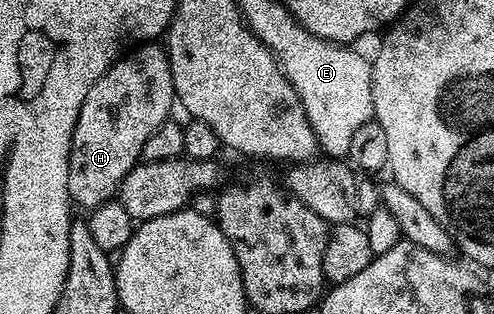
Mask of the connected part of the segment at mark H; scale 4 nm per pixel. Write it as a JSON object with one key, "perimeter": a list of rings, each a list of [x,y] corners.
{"perimeter":[[[147,41],[136,47],[139,48],[132,55],[124,54],[116,59],[113,66],[91,86],[89,93],[85,93],[81,113],[77,113],[77,125],[69,149],[69,197],[76,208],[94,209],[112,202],[118,196],[125,177],[143,159],[145,141],[157,133],[162,123],[172,118],[171,106],[174,108],[177,100],[166,46]]]}

